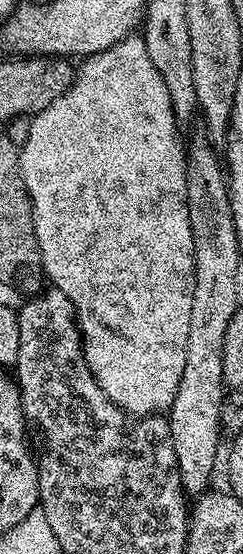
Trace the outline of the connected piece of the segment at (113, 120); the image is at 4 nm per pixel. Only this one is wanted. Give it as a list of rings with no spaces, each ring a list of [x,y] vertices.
[[[134,35],[124,37],[119,43],[107,47],[107,51],[92,53],[91,56],[84,58],[76,66],[73,82],[69,84],[67,89],[60,93],[46,109],[39,111],[30,120],[29,134],[26,137],[26,141],[19,147],[21,174],[23,175],[23,183],[27,187],[29,198],[31,199],[31,207],[33,208],[33,234],[37,236],[37,246],[41,252],[41,268],[44,276],[52,288],[63,291],[63,295],[67,295],[67,299],[71,299],[73,310],[77,312],[77,328],[81,330],[81,350],[83,351],[85,362],[91,371],[91,375],[95,375],[99,387],[124,413],[136,418],[157,415],[162,411],[168,410],[169,404],[175,399],[175,391],[179,391],[179,379],[183,375],[183,363],[187,363],[187,331],[191,327],[191,299],[195,299],[195,243],[191,235],[191,219],[187,215],[186,146],[183,144],[183,137],[181,141],[180,135],[177,134],[177,128],[179,128],[179,122],[175,114],[173,114],[171,95],[167,95],[167,87],[163,83],[163,75],[159,75],[159,71],[155,71],[155,63],[151,63],[151,59],[147,55],[147,43],[145,42],[144,36]]]

